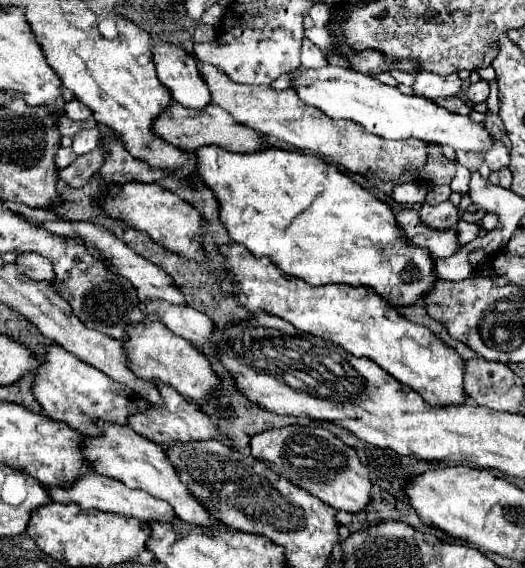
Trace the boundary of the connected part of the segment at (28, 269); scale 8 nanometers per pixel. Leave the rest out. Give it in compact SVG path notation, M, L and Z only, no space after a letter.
M23 253L17 259L17 269L25 273L33 281L53 281L55 273L51 267L51 261L37 253Z

